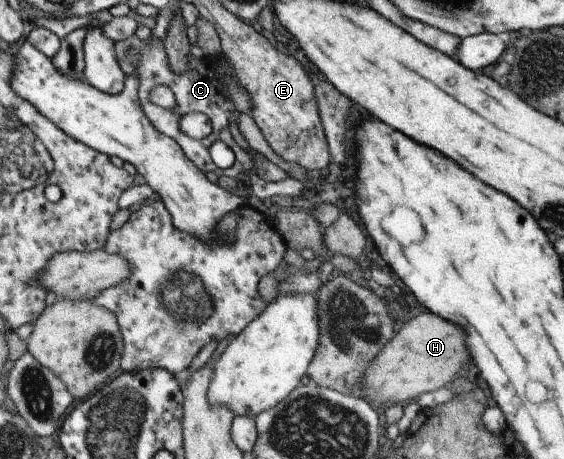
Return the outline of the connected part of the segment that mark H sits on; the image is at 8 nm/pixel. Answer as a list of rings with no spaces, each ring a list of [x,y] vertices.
[[[432,312],[418,314],[416,318],[404,319],[398,323],[394,336],[382,350],[370,360],[360,386],[362,400],[379,410],[406,400],[417,401],[422,394],[448,386],[462,366],[470,360],[466,352],[466,330],[462,326],[450,324]]]

